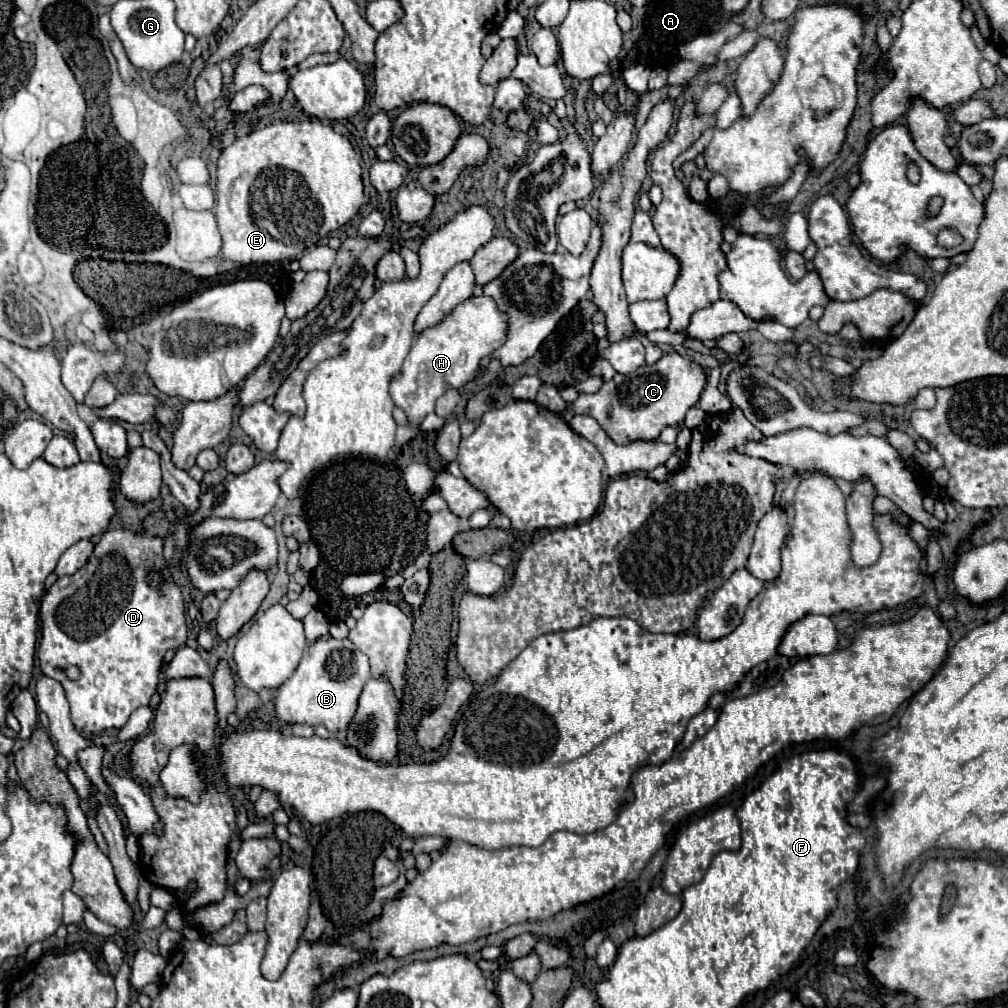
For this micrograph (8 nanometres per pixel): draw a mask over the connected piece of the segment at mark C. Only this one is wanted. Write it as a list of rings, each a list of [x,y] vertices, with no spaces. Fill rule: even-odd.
[[[672,351],[668,355],[662,355],[660,361],[652,367],[642,365],[632,373],[614,375],[600,387],[600,391],[592,395],[582,393],[572,403],[572,411],[566,411],[564,415],[566,419],[578,413],[594,417],[604,427],[608,437],[618,445],[626,445],[638,439],[656,441],[664,427],[680,425],[684,421],[686,411],[698,403],[704,385],[706,375],[700,365]]]

